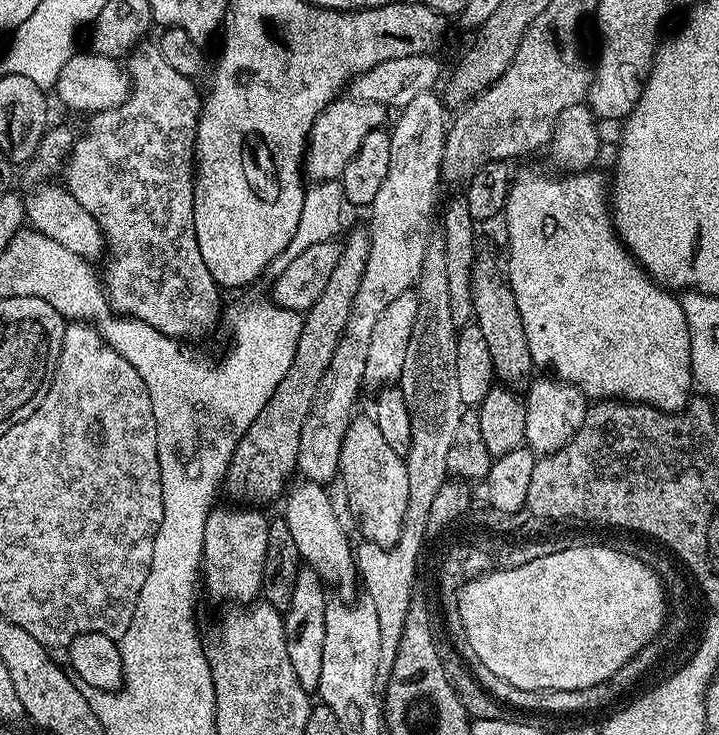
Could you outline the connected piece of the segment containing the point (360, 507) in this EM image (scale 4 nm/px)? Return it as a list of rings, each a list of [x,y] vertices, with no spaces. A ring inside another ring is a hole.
[[[353,415],[348,423],[340,450],[339,483],[344,483],[348,495],[348,508],[360,527],[365,541],[383,548],[392,548],[402,534],[406,508],[410,498],[410,474],[406,474],[405,457],[394,454],[382,438],[371,415]]]

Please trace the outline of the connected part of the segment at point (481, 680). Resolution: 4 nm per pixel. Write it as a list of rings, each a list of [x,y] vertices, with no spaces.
[[[651,647],[641,650],[634,659],[626,662],[621,668],[603,684],[595,684],[589,688],[579,688],[578,690],[522,690],[518,686],[510,686],[498,674],[490,674],[490,670],[482,667],[475,669],[476,681],[496,699],[501,706],[508,704],[512,708],[517,708],[520,712],[553,712],[556,716],[572,716],[575,712],[596,712],[599,708],[604,708],[619,692],[627,690],[631,684],[636,684],[640,680],[640,675],[655,662],[656,656],[652,653]]]

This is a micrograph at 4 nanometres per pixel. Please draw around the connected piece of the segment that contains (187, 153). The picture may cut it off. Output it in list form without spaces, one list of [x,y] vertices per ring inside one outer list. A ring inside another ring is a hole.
[[[148,43],[137,44],[127,57],[128,99],[116,108],[87,117],[88,129],[73,143],[62,177],[68,192],[78,198],[104,232],[112,261],[102,272],[102,283],[113,312],[133,316],[167,336],[188,338],[184,336],[200,336],[219,322],[222,295],[220,285],[202,262],[194,230],[194,145],[202,96],[192,85],[193,77],[174,70],[162,58],[159,47]]]

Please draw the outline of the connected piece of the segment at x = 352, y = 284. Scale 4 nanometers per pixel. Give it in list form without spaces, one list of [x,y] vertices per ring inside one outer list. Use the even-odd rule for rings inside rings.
[[[356,228],[340,244],[338,263],[330,274],[330,282],[326,282],[326,290],[322,290],[322,298],[314,302],[307,312],[303,313],[302,334],[298,338],[298,350],[294,350],[294,362],[290,362],[290,370],[286,370],[286,378],[278,382],[274,394],[270,394],[270,402],[262,406],[262,414],[250,422],[250,428],[232,451],[232,460],[228,463],[226,490],[233,496],[233,501],[243,502],[248,506],[259,505],[259,500],[272,500],[280,491],[285,491],[284,482],[296,468],[298,458],[298,438],[302,432],[302,422],[306,414],[310,414],[312,403],[316,397],[318,386],[322,382],[322,374],[326,366],[330,366],[330,358],[334,356],[334,346],[338,346],[338,338],[346,328],[346,318],[350,316],[350,306],[354,306],[354,294],[358,290],[358,282],[362,282],[362,270],[366,268],[366,258],[370,252],[369,229]]]

